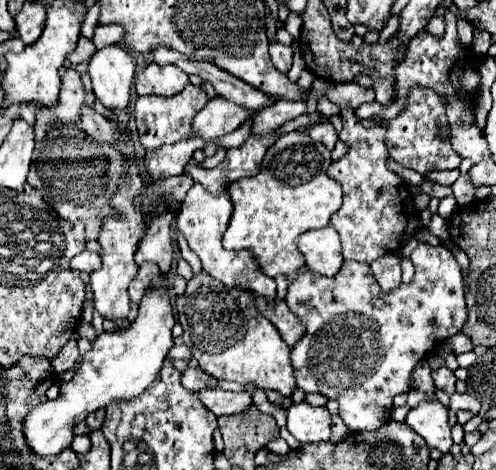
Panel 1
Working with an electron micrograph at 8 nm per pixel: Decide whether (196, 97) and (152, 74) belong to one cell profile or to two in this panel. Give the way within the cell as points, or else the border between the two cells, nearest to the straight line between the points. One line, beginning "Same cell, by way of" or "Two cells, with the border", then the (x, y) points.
Two cells, with the border (138, 96), (175, 96), (176, 94), (180, 94), (180, 92), (184, 90), (186, 86), (189, 86), (191, 84)

